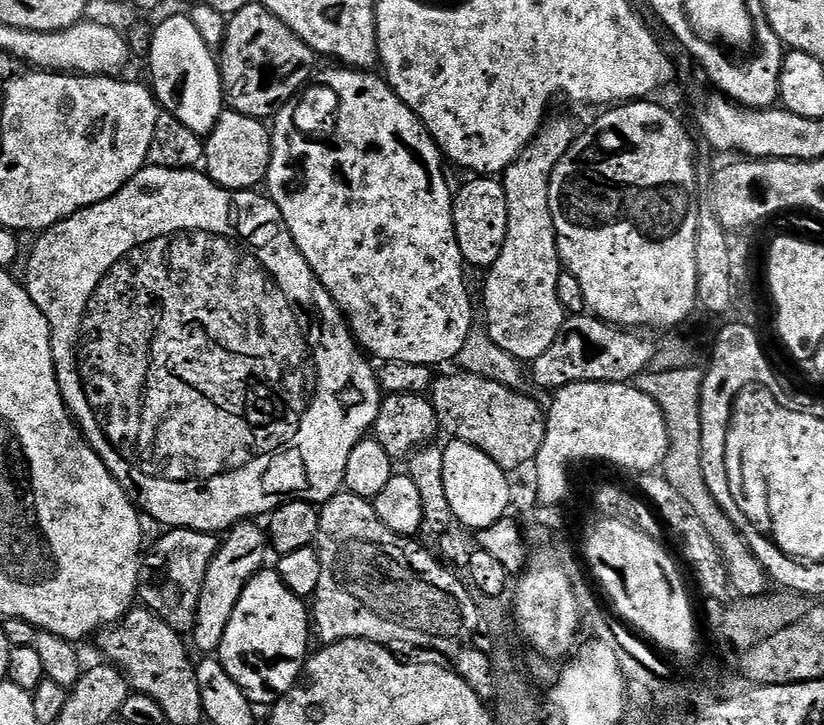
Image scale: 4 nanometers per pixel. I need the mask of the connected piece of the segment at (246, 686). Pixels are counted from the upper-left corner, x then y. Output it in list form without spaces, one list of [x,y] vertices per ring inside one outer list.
[[[268,571],[257,572],[256,577],[242,590],[242,598],[238,598],[238,606],[234,606],[228,612],[226,634],[218,649],[220,665],[226,670],[226,674],[230,674],[230,678],[234,678],[234,682],[238,682],[238,686],[256,706],[261,706],[260,704],[271,706],[281,700],[301,679],[310,655],[309,605],[288,589],[279,571]]]

